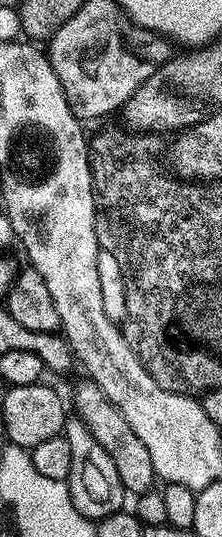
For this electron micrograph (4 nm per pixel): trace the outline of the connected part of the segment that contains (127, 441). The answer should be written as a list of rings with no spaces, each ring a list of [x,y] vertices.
[[[93,382],[84,383],[74,393],[74,405],[78,408],[75,409],[77,416],[81,417],[92,431],[92,435],[98,440],[100,447],[104,447],[104,451],[108,451],[108,455],[112,455],[112,463],[116,463],[116,475],[120,475],[120,483],[126,488],[127,494],[141,495],[151,492],[155,488],[156,478],[152,458],[148,456],[148,447],[144,447],[144,443],[140,443],[136,431],[132,431],[132,427],[128,427],[128,419],[124,419],[124,415],[120,415],[120,411],[106,398],[104,391],[100,391],[100,387]]]

